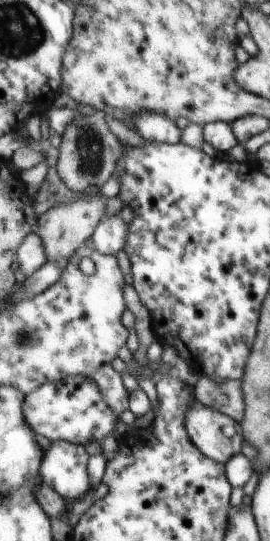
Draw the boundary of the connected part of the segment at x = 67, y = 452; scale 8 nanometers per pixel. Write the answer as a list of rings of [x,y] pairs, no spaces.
[[[55,440],[45,451],[42,459],[41,477],[43,483],[53,486],[69,503],[82,499],[91,489],[88,474],[90,453],[83,444],[71,443],[65,440]]]

